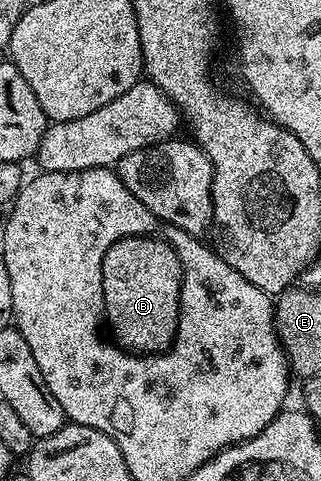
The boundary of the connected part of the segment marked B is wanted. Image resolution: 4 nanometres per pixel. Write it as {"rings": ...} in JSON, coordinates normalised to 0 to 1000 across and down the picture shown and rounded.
{"rings":[[[483,489],[386,493],[321,528],[318,603],[330,678],[396,734],[514,734],[548,703],[564,620],[564,543],[539,511]]]}

